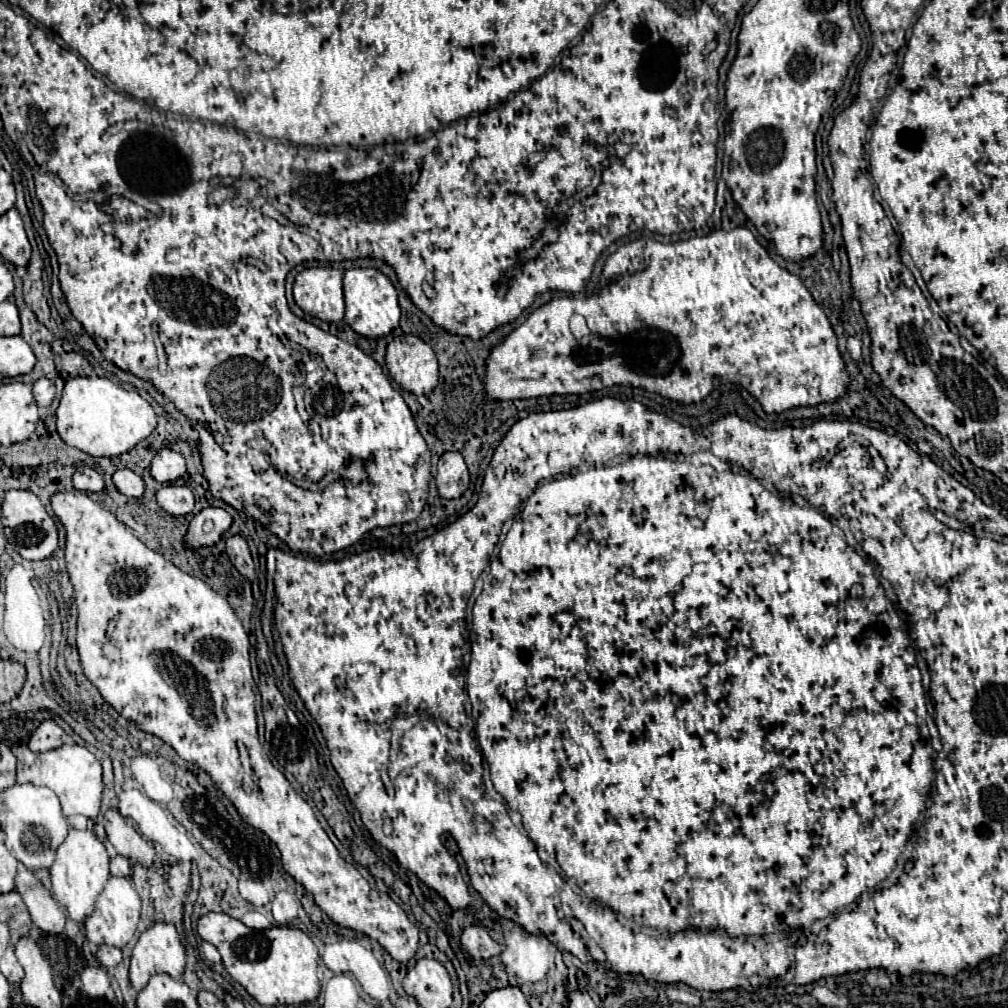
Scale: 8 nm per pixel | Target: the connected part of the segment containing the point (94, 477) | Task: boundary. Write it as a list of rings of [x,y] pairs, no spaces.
[[[78,468],[74,472],[74,488],[84,492],[100,492],[104,488],[104,478],[94,468]]]

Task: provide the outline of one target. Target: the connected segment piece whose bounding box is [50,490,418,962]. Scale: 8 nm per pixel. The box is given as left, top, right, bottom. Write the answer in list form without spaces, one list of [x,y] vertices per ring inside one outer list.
[[[60,490],[52,496],[52,510],[58,516],[58,520],[64,524],[66,528],[66,546],[64,546],[64,558],[66,558],[66,568],[68,568],[68,576],[70,582],[74,586],[74,600],[76,600],[76,608],[78,608],[78,632],[76,632],[76,646],[78,646],[78,654],[80,654],[80,664],[84,668],[86,678],[100,690],[102,698],[124,718],[136,722],[136,726],[142,732],[154,734],[160,740],[164,740],[166,744],[170,744],[176,754],[180,758],[184,758],[186,762],[196,764],[200,770],[204,770],[214,784],[224,792],[224,796],[234,804],[234,808],[238,810],[238,814],[252,824],[254,828],[262,830],[282,852],[282,866],[284,870],[304,886],[306,894],[310,894],[314,898],[314,902],[322,908],[322,912],[326,912],[336,924],[352,928],[356,932],[362,932],[370,938],[374,938],[394,960],[398,962],[408,962],[414,958],[416,950],[418,950],[418,928],[408,920],[406,912],[388,896],[388,894],[378,894],[378,896],[370,896],[370,884],[366,882],[366,878],[362,878],[362,874],[356,870],[354,864],[348,864],[340,852],[336,850],[336,846],[332,844],[332,840],[328,838],[328,834],[322,830],[320,822],[316,820],[314,810],[308,806],[308,802],[296,794],[296,790],[292,788],[292,784],[286,780],[286,776],[276,770],[272,766],[268,755],[263,750],[263,744],[260,743],[258,730],[256,730],[256,712],[254,712],[254,680],[252,680],[252,672],[250,672],[250,650],[249,634],[242,628],[242,622],[236,618],[234,610],[230,608],[230,604],[226,602],[224,596],[220,596],[218,592],[214,592],[212,588],[208,588],[200,578],[190,576],[186,572],[182,572],[180,568],[176,568],[170,560],[166,560],[162,554],[150,550],[146,544],[142,544],[130,530],[128,526],[124,526],[122,522],[116,520],[116,516],[108,510],[104,510],[98,502],[90,500],[84,492],[66,492]]]

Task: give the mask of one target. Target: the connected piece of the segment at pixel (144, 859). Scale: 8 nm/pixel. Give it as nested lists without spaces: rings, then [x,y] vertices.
[[[108,810],[104,814],[104,828],[106,828],[108,842],[114,846],[114,850],[120,856],[128,858],[130,862],[138,862],[144,868],[152,866],[154,856],[156,856],[152,842],[144,840],[136,832],[132,822],[120,816],[118,810]]]

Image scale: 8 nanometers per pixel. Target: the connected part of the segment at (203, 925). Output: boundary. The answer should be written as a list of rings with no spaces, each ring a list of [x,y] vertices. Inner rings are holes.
[[[224,912],[204,914],[198,920],[196,932],[202,940],[218,948],[226,972],[242,984],[260,1006],[298,1006],[318,998],[318,950],[306,932],[290,926],[252,930]]]

